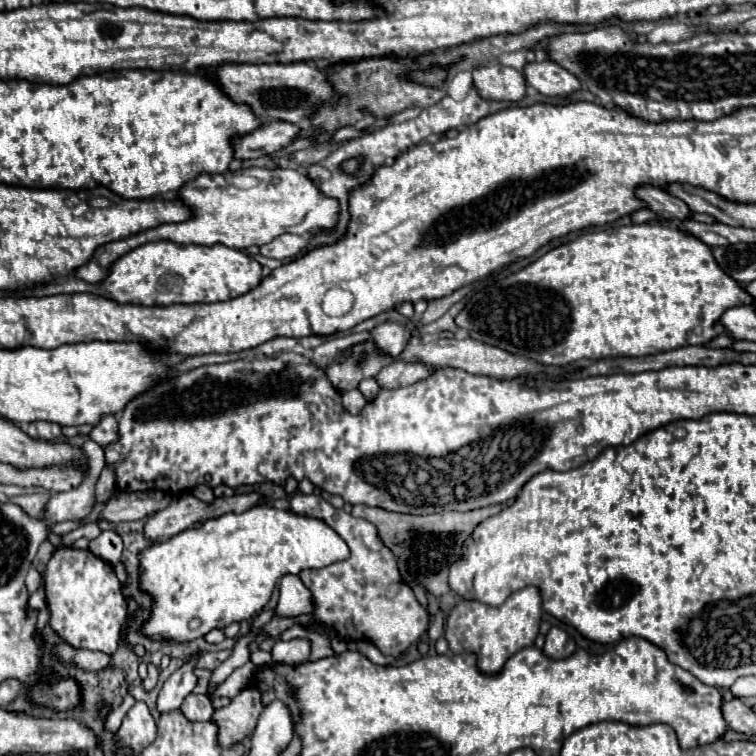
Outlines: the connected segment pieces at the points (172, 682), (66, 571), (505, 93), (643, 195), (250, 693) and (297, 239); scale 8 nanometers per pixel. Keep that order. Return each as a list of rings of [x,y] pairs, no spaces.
[[[183,664],[177,672],[173,672],[165,680],[165,684],[159,692],[159,698],[157,698],[159,712],[169,712],[169,710],[179,708],[181,702],[185,700],[185,696],[193,692],[193,688],[197,686],[197,676],[191,666],[193,664]]]
[[[57,548],[45,566],[41,586],[51,612],[49,626],[73,648],[87,648],[115,654],[119,648],[121,626],[127,618],[127,602],[121,592],[113,566],[89,550]]]
[[[497,62],[477,66],[473,70],[477,90],[487,100],[509,100],[517,102],[525,96],[525,78],[521,72]]]
[[[641,186],[637,190],[637,196],[641,200],[645,200],[649,204],[649,208],[653,212],[661,214],[663,218],[679,218],[679,220],[685,220],[685,218],[691,216],[689,206],[683,200],[671,196],[665,190],[659,190],[659,188],[653,188],[653,186]]]
[[[255,688],[241,690],[229,706],[219,708],[213,714],[213,722],[219,726],[219,742],[231,746],[251,734],[261,710],[261,692]]]
[[[281,234],[275,240],[271,240],[269,244],[259,246],[259,254],[267,256],[267,258],[277,258],[277,260],[285,260],[291,256],[297,256],[303,248],[307,246],[307,236],[297,236],[297,234]]]

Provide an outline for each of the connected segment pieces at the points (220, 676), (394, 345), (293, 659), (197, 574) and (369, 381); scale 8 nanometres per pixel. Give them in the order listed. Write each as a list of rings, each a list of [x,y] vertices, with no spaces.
[[[249,632],[247,636],[243,636],[243,638],[235,644],[233,654],[231,654],[225,662],[221,662],[219,668],[213,670],[213,676],[211,676],[211,690],[215,690],[235,668],[243,666],[243,664],[249,660],[249,648],[247,648],[247,644],[249,644],[253,638],[255,638],[253,632]]]
[[[383,322],[373,328],[373,340],[375,344],[391,356],[397,356],[403,352],[403,346],[409,342],[411,330],[401,322]]]
[[[295,638],[289,642],[277,640],[271,650],[273,662],[289,664],[289,666],[297,666],[297,664],[307,662],[309,654],[311,654],[311,642],[307,638]]]
[[[257,504],[241,514],[231,512],[223,518],[203,522],[199,528],[189,528],[177,536],[157,542],[139,554],[141,588],[153,596],[153,610],[149,622],[143,624],[141,632],[157,640],[191,642],[205,636],[213,628],[225,628],[233,622],[243,622],[259,614],[269,602],[277,582],[287,574],[299,574],[311,568],[323,568],[333,562],[349,558],[349,546],[319,518],[301,516],[291,510],[279,510],[271,504]]]
[[[365,378],[365,380],[359,384],[359,390],[365,394],[367,400],[371,400],[371,398],[375,398],[375,394],[379,392],[379,384],[377,384],[375,378]]]

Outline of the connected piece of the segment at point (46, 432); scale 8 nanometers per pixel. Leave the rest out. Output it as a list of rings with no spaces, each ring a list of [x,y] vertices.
[[[33,422],[27,428],[27,434],[33,438],[45,438],[45,440],[57,440],[61,436],[61,426],[55,422]]]

